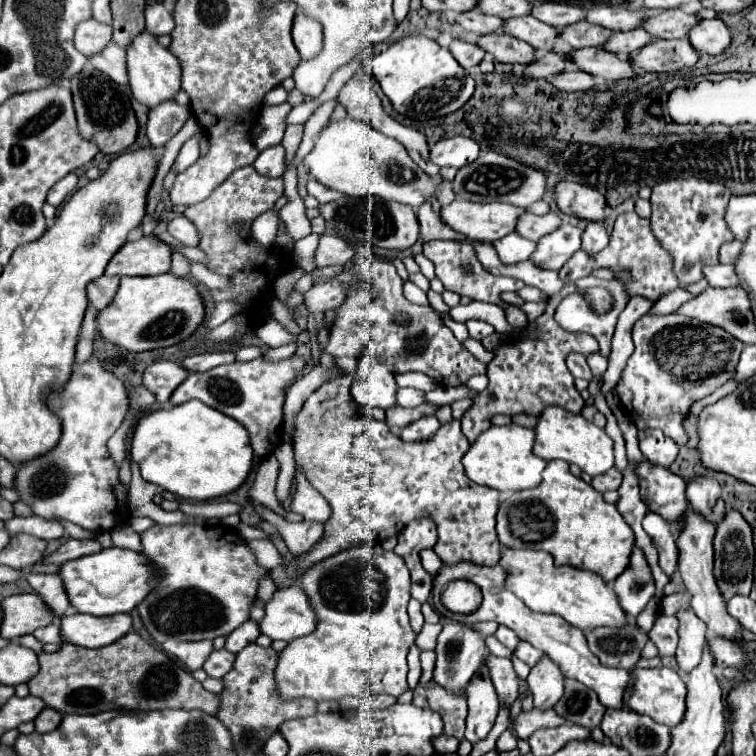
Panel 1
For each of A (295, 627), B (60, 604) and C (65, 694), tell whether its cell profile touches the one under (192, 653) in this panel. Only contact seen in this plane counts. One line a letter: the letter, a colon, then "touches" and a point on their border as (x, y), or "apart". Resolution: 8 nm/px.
A: apart
B: apart
C: touches (175, 659)

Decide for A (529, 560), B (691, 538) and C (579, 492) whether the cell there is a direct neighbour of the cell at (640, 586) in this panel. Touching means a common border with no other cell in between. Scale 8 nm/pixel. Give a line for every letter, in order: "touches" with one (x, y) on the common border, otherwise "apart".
A: touches (619, 601)
B: apart
C: touches (626, 565)

